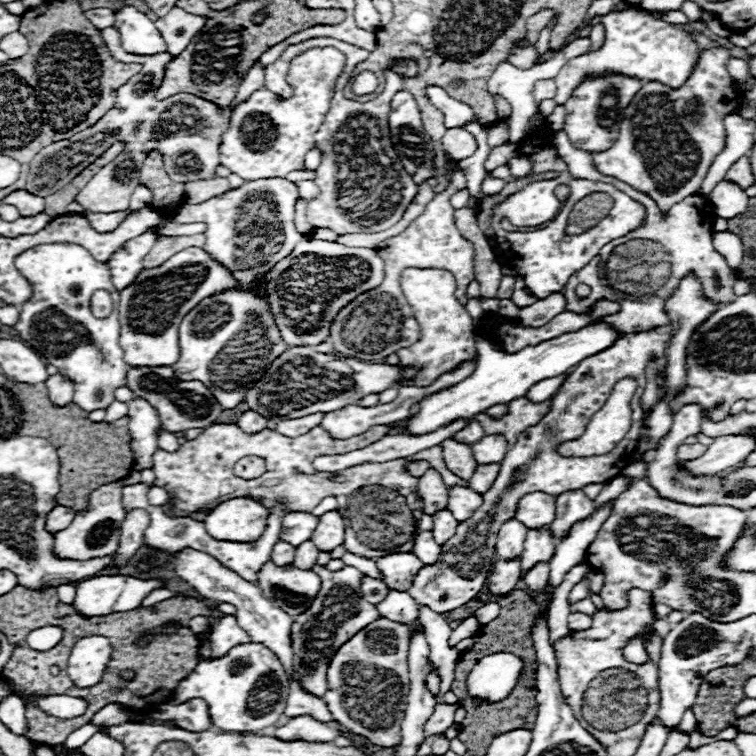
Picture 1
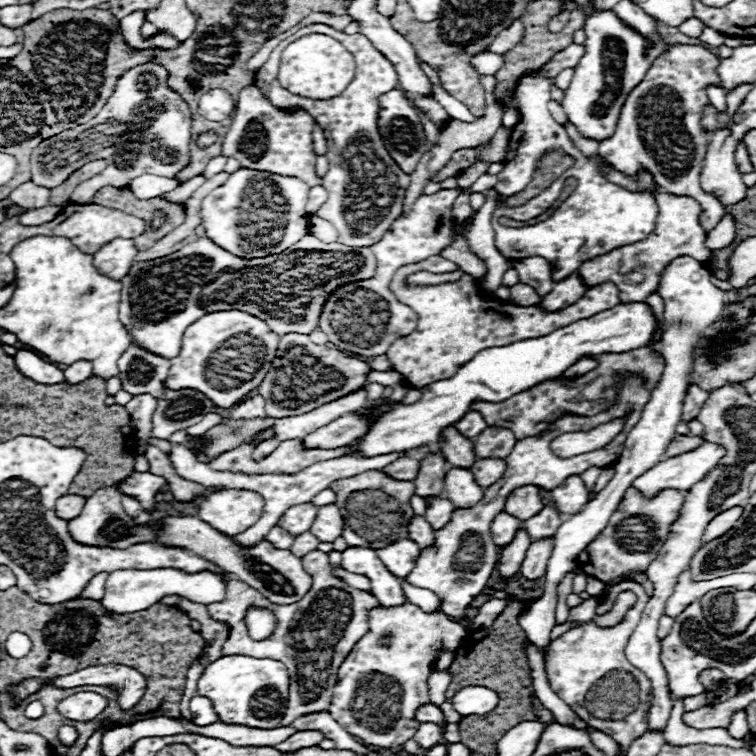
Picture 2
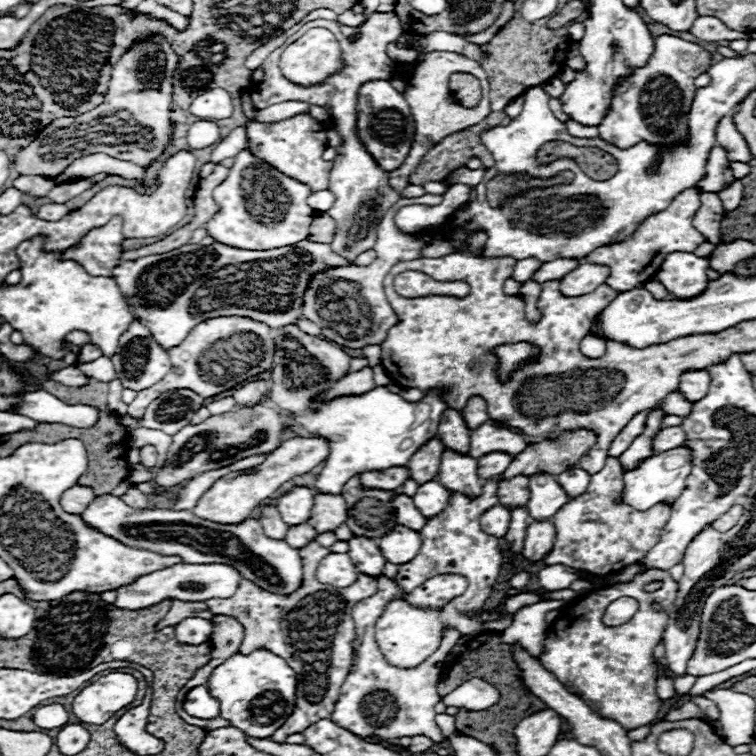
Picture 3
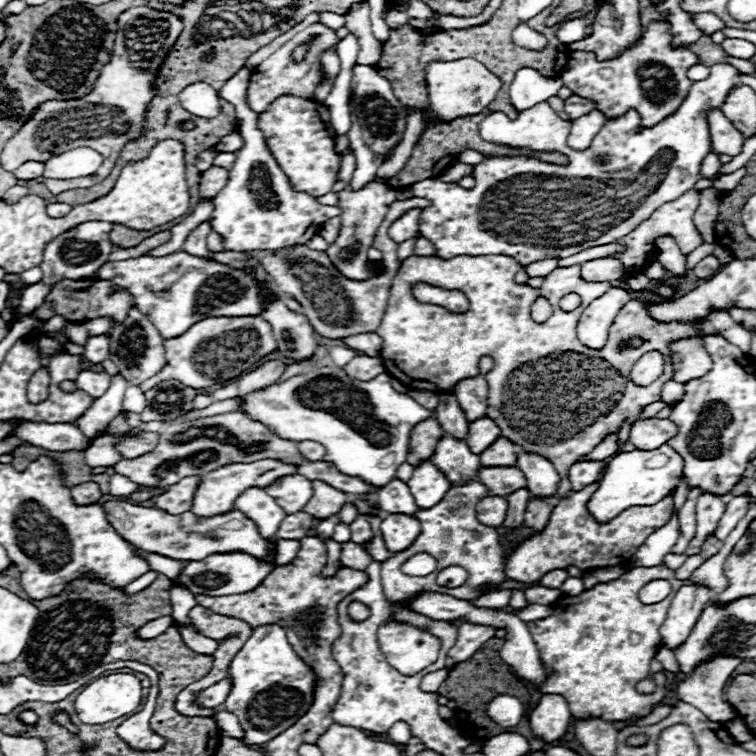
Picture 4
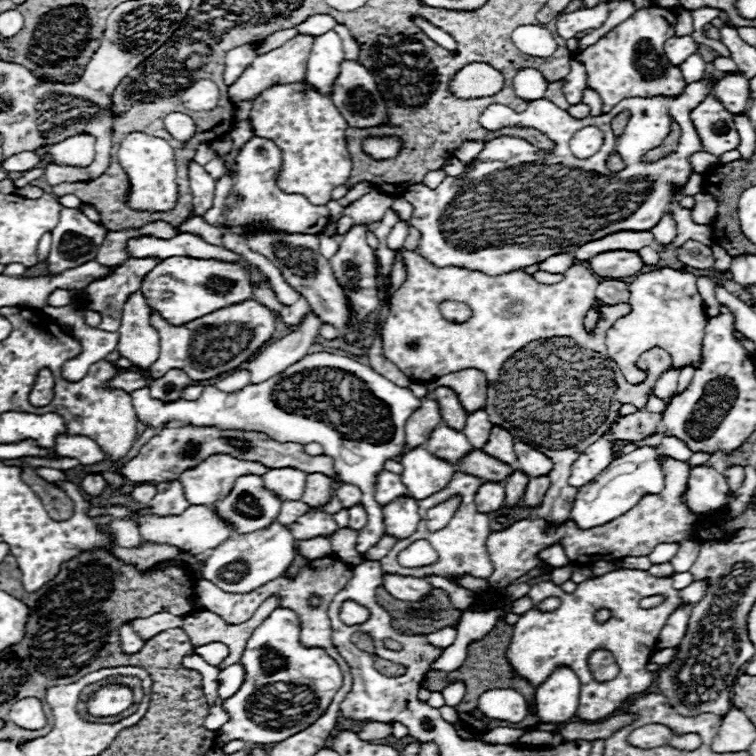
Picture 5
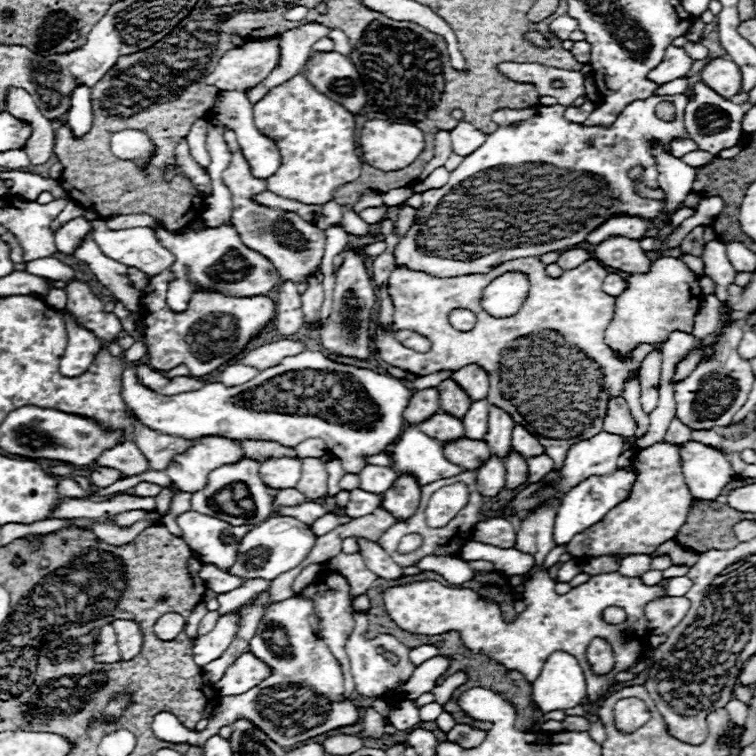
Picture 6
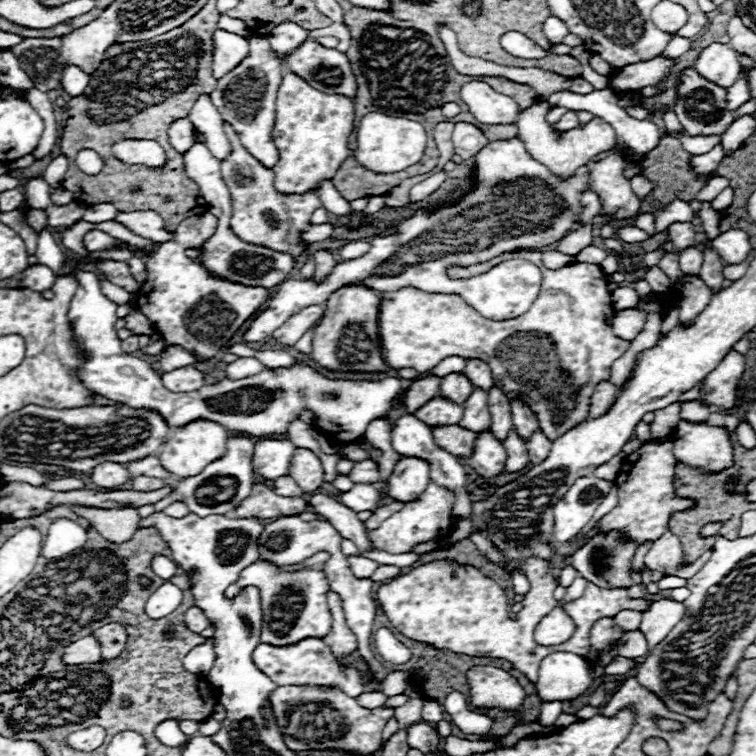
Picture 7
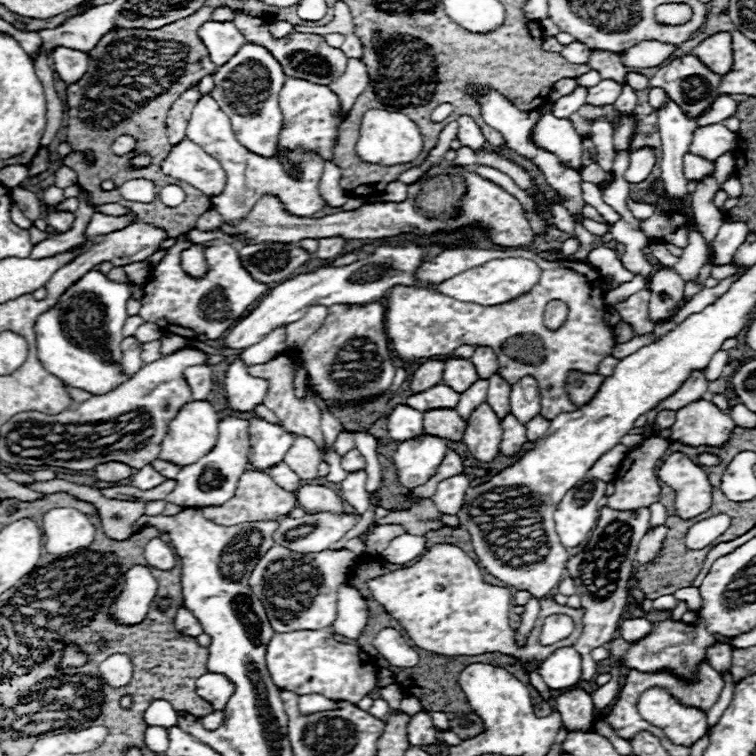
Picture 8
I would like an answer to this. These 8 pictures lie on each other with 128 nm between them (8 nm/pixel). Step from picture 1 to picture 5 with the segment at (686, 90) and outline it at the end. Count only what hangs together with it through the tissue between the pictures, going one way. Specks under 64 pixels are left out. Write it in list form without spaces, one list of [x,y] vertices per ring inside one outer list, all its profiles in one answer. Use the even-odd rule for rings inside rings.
[[[662,6],[638,8],[628,20],[606,32],[596,44],[580,54],[586,66],[588,86],[594,88],[604,104],[602,114],[610,112],[620,100],[632,96],[676,96],[686,88],[678,66],[670,66],[664,56],[664,42],[672,36],[676,12]],[[696,194],[696,204],[692,208],[692,218],[696,224],[710,224],[716,216],[718,204],[710,194]]]

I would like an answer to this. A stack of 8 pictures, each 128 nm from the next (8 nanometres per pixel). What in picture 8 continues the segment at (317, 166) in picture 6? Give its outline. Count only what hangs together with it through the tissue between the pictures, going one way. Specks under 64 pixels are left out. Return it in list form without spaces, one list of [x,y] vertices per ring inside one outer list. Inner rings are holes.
[[[286,78],[282,90],[280,90],[280,110],[284,116],[284,124],[278,136],[278,144],[294,150],[298,146],[308,148],[316,154],[320,154],[324,160],[332,160],[332,148],[336,142],[336,130],[340,126],[338,122],[338,110],[340,102],[336,94],[322,84],[312,84],[302,78]]]

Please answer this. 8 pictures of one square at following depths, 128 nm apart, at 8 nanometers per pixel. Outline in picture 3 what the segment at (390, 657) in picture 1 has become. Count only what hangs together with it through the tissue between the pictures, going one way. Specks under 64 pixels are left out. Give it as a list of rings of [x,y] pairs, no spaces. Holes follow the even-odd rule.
[[[444,574],[444,576],[434,576],[430,578],[426,584],[422,584],[420,588],[416,588],[408,600],[412,604],[420,604],[420,606],[432,606],[432,608],[440,608],[444,606],[450,598],[460,596],[468,586],[468,580],[464,576],[458,574]],[[380,576],[378,578],[378,592],[366,600],[360,600],[360,604],[354,606],[352,616],[356,624],[356,636],[360,636],[360,642],[354,650],[354,660],[350,666],[350,672],[340,688],[340,700],[334,708],[332,720],[348,728],[350,732],[366,738],[366,736],[378,736],[382,740],[392,740],[392,738],[402,738],[402,736],[428,736],[434,746],[440,746],[446,742],[446,736],[436,724],[436,712],[434,706],[442,700],[440,694],[436,692],[436,678],[446,666],[446,656],[450,650],[456,646],[460,632],[448,628],[444,632],[440,648],[420,666],[402,670],[396,666],[390,666],[384,656],[378,650],[376,638],[374,638],[374,626],[378,616],[384,612],[386,602],[398,594],[396,584]]]

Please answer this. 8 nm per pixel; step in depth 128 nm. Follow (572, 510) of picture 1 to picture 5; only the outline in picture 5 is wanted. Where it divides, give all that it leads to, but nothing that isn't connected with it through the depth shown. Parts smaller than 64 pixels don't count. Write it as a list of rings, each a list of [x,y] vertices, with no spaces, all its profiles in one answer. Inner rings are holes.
[[[596,440],[572,464],[570,486],[580,488],[586,482],[594,480],[594,476],[598,476],[602,470],[606,470],[612,460],[614,460],[614,450],[612,450],[610,440]]]

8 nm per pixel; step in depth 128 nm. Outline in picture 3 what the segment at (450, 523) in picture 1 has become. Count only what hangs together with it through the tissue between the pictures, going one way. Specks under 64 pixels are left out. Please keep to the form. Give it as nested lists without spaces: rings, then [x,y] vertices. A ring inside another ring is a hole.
[[[430,480],[422,486],[418,486],[416,494],[412,496],[414,498],[414,504],[416,508],[426,516],[436,516],[444,510],[444,506],[448,504],[448,498],[450,498],[450,492],[438,482],[438,480]]]

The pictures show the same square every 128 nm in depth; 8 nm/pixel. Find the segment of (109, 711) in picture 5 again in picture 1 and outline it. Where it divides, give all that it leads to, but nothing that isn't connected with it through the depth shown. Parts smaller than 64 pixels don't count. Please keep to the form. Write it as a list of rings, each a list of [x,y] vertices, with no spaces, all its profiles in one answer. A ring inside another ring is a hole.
[[[66,694],[48,696],[48,698],[40,700],[38,706],[44,712],[48,712],[50,716],[56,716],[56,718],[74,718],[74,716],[82,716],[88,710],[86,700],[72,698],[72,696],[66,696]]]

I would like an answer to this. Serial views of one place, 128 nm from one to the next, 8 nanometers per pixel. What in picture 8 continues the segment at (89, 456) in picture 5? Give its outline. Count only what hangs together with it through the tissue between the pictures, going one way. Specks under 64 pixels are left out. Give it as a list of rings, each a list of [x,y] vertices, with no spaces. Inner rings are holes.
[[[154,460],[152,466],[158,468],[158,472],[160,472],[164,478],[176,478],[176,474],[182,470],[180,466],[176,466],[176,464],[172,464],[172,462],[162,462],[162,460]]]

